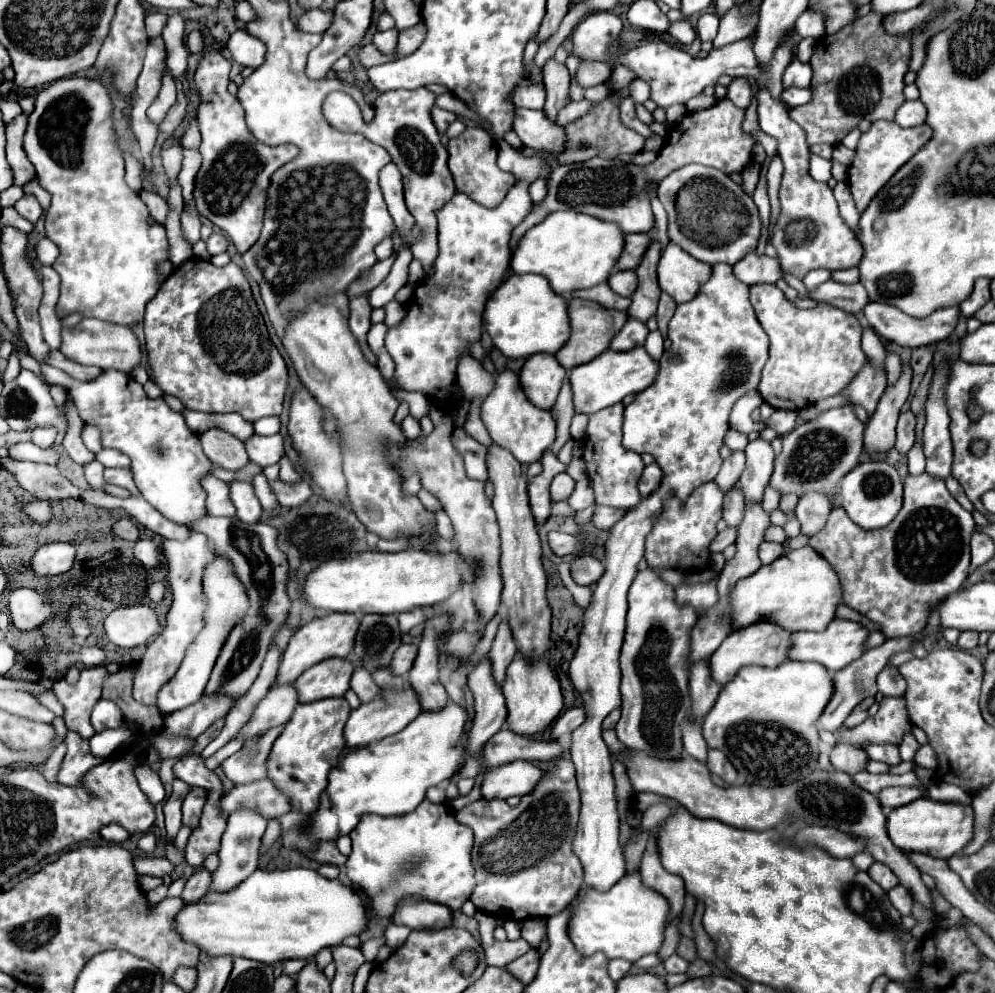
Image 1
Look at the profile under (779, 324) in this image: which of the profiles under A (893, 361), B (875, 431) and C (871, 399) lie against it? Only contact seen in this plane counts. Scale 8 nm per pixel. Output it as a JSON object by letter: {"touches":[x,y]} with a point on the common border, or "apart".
{"A":"apart","B":"apart","C":{"touches":[854,375]}}

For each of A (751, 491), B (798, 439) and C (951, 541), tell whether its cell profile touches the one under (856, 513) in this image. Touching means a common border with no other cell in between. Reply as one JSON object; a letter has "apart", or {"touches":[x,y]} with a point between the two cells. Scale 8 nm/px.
{"A":"apart","B":{"touches":[840,481]},"C":{"touches":[875,528]}}

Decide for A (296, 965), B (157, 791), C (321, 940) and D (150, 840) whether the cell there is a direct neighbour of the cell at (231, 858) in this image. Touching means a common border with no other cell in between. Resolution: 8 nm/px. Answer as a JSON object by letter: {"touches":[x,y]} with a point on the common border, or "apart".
{"A":"apart","B":"apart","C":{"touches":[235,886]},"D":"apart"}

